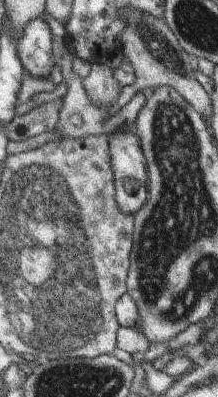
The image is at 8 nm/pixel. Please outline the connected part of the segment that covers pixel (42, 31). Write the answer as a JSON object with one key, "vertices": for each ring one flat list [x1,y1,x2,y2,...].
{"vertices":[[32,19,17,40,16,52,22,68,30,76,40,80,49,80,53,67,51,55,50,31,41,19]]}

